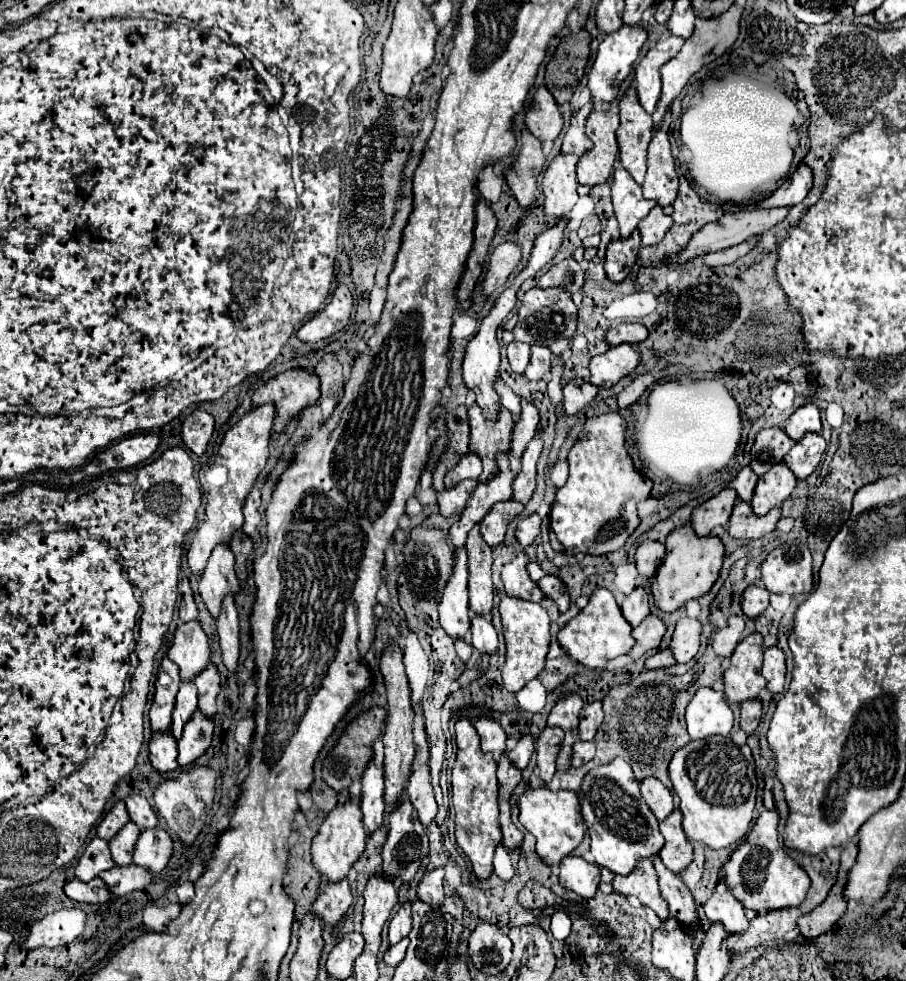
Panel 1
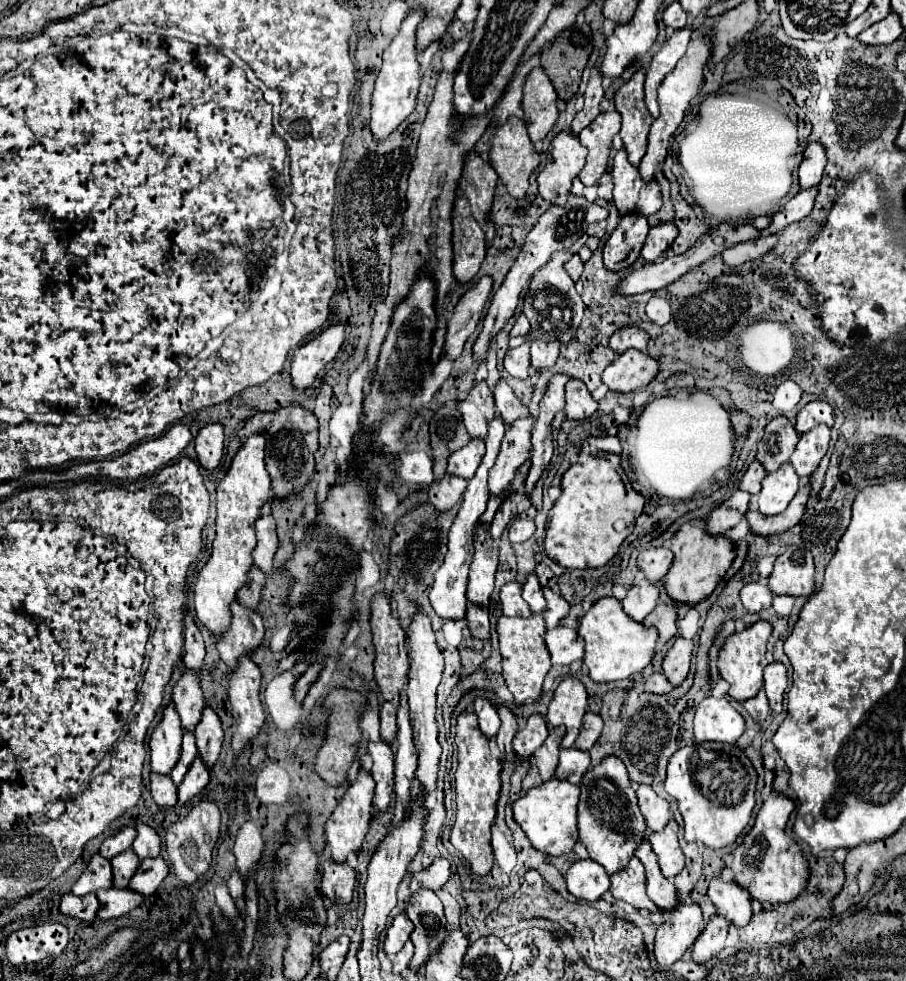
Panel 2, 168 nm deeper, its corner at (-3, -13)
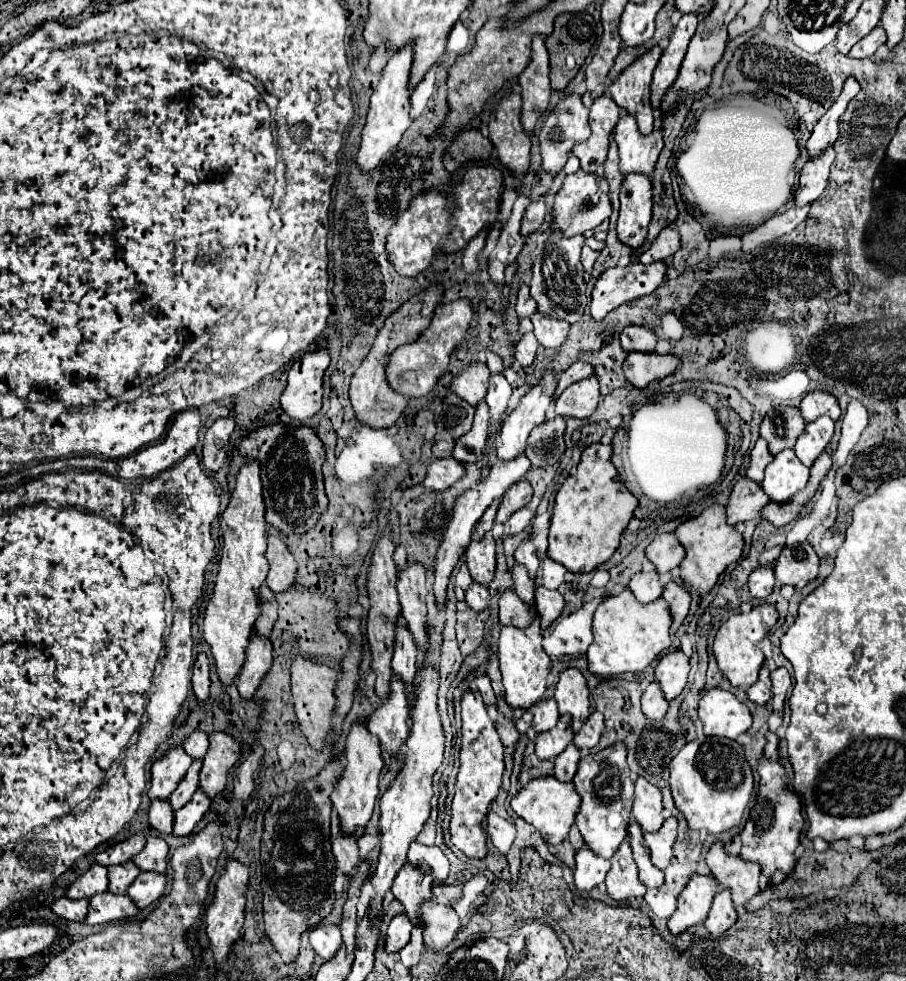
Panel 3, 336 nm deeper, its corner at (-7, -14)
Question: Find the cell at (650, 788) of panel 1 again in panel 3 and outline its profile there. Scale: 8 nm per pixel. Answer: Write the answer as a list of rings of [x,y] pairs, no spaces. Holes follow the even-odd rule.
[[[637,776],[635,780],[635,798],[633,798],[633,818],[639,822],[639,826],[647,832],[659,830],[663,826],[661,816],[663,804],[661,804],[661,790],[647,782],[645,778]]]

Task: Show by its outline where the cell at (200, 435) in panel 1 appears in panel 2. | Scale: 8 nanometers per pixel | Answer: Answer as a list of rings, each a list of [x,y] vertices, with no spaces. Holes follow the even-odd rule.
[[[219,423],[205,425],[195,437],[195,451],[205,469],[215,469],[223,457],[223,427]]]

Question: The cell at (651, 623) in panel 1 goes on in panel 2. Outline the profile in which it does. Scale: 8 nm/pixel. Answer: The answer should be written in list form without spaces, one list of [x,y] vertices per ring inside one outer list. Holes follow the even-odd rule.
[[[659,601],[657,607],[647,615],[643,625],[655,627],[659,633],[659,645],[665,645],[677,633],[677,613],[673,607]]]

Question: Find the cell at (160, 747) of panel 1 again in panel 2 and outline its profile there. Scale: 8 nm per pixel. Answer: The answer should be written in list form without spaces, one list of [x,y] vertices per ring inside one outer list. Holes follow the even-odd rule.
[[[151,773],[151,795],[157,805],[173,807],[177,803],[177,787],[171,777],[163,777],[159,773]]]

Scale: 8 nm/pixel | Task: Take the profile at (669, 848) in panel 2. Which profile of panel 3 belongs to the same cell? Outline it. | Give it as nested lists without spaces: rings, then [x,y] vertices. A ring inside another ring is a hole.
[[[667,818],[663,826],[657,832],[643,832],[645,844],[649,846],[651,852],[651,862],[665,870],[669,866],[671,854],[673,854],[673,842],[677,838],[677,818]]]

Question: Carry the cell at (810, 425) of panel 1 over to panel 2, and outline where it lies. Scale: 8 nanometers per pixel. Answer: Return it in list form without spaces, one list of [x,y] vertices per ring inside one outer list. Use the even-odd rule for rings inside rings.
[[[811,401],[807,403],[799,413],[797,413],[797,419],[795,419],[795,429],[799,433],[807,433],[811,431],[815,425],[819,423],[825,423],[827,427],[833,427],[833,407],[827,403],[827,401]]]

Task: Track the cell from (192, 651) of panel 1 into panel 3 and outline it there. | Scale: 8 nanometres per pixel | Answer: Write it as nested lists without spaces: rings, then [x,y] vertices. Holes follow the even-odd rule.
[[[195,730],[187,742],[183,744],[183,750],[193,758],[193,760],[203,760],[205,754],[207,754],[207,746],[209,746],[209,740],[207,740],[207,734],[201,732],[201,730]]]

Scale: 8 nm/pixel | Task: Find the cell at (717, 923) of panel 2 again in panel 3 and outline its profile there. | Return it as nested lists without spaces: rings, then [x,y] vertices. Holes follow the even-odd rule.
[[[721,890],[715,898],[713,898],[713,904],[711,904],[711,910],[709,910],[709,916],[705,920],[705,926],[707,930],[713,934],[713,936],[719,936],[723,932],[729,930],[729,926],[733,926],[737,920],[737,910],[733,906],[733,900],[731,900],[731,892],[729,890]]]

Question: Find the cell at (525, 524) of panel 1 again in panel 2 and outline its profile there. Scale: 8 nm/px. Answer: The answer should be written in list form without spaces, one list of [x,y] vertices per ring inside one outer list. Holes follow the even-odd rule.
[[[515,519],[509,525],[509,539],[511,543],[525,543],[533,537],[535,533],[535,523],[527,521],[527,519]]]

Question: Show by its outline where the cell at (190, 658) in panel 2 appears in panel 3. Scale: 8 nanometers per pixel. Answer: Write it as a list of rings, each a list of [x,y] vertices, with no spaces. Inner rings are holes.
[[[203,652],[197,656],[193,666],[193,692],[199,704],[209,698],[209,662]]]

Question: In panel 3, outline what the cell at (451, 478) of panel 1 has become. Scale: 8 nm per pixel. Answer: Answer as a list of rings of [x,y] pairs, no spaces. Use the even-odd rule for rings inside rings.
[[[479,402],[479,406],[475,408],[475,418],[473,418],[473,426],[467,434],[463,434],[463,438],[459,438],[459,442],[453,448],[453,456],[459,462],[475,462],[481,458],[485,442],[489,436],[489,410],[487,410],[487,402]]]

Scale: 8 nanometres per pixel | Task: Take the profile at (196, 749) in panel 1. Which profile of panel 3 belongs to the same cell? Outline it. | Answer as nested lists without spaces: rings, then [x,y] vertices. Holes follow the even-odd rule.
[[[197,790],[193,794],[191,802],[175,812],[175,822],[173,822],[173,832],[171,834],[173,836],[189,836],[195,830],[195,824],[209,810],[209,804],[211,804],[211,800],[201,790]]]

